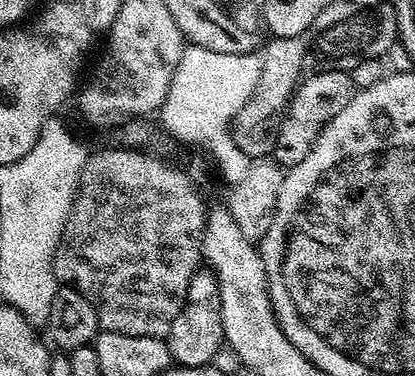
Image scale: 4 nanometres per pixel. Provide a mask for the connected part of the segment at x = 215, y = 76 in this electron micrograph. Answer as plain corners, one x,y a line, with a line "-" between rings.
200,45
184,48
169,83
169,95
157,114
158,120
163,120
164,127
177,140
204,149
219,164
228,186
241,183
241,179
249,175
252,158
246,157
241,147
237,147
231,134
231,122
237,111
245,107
249,95
253,95
253,87
257,87
257,79
261,79
262,62
258,52
229,55
209,51

